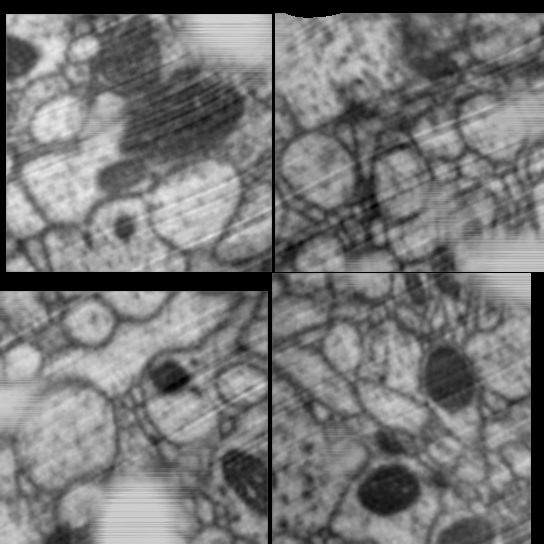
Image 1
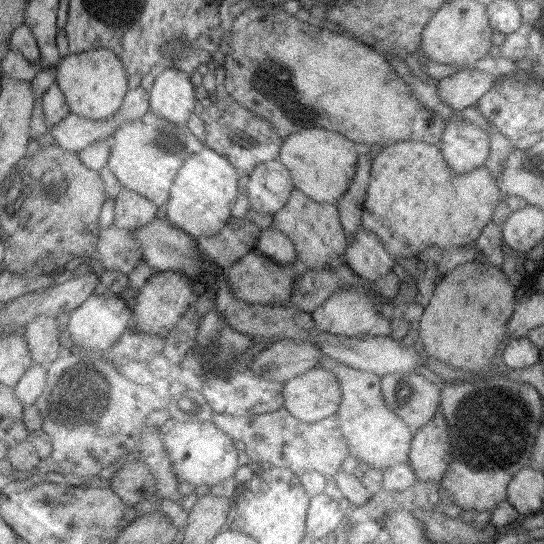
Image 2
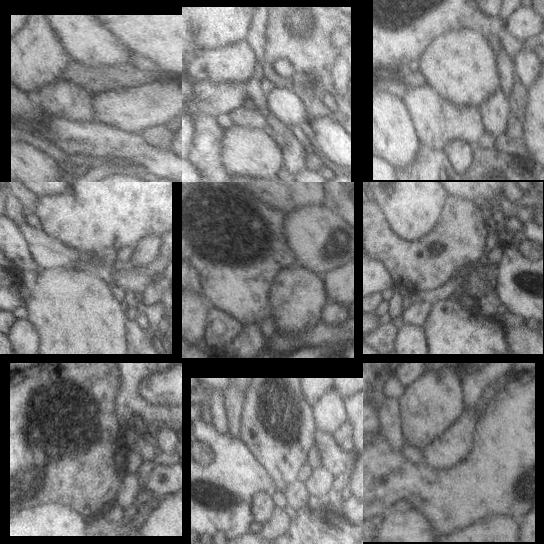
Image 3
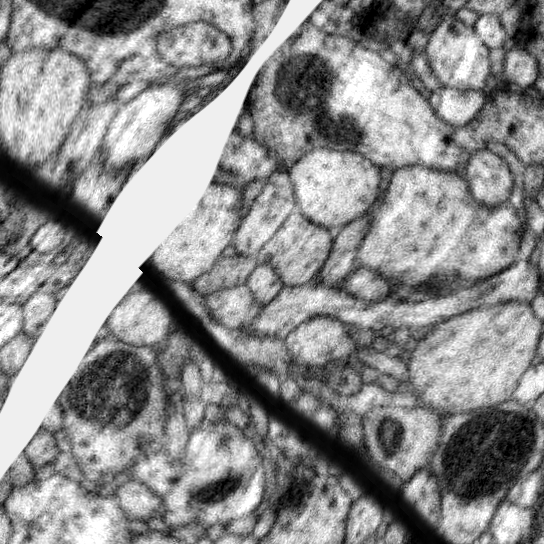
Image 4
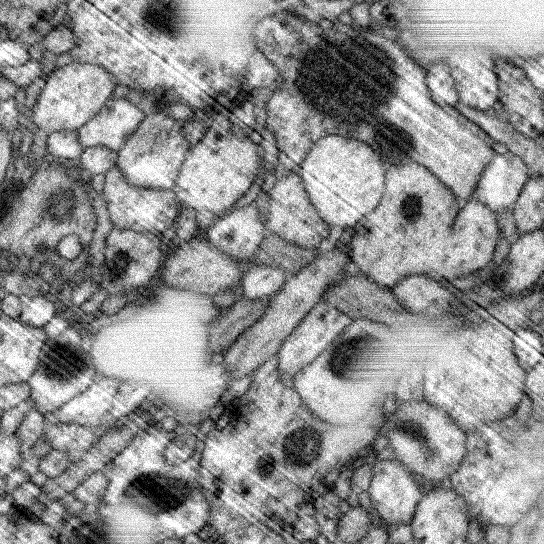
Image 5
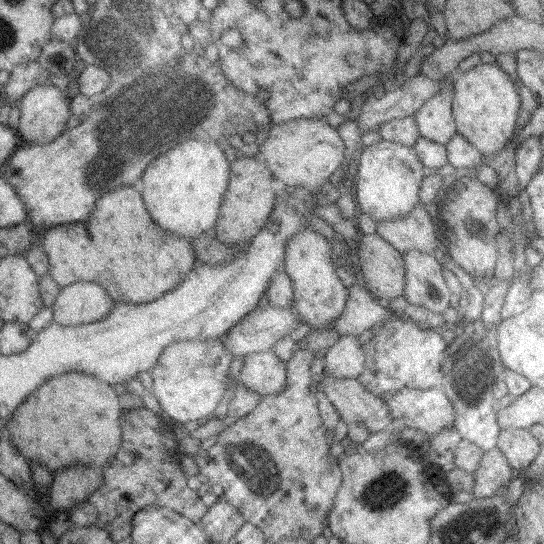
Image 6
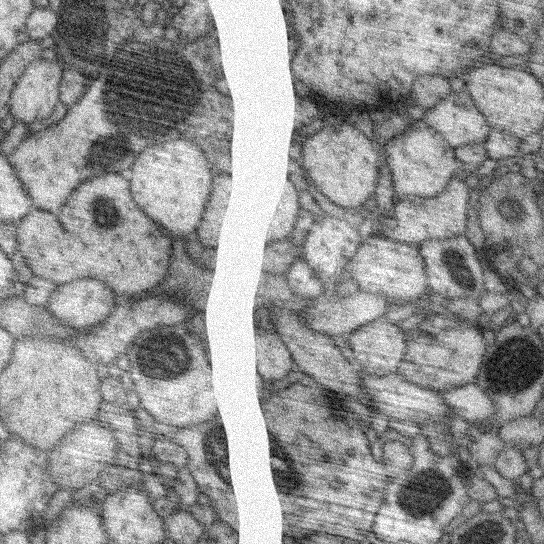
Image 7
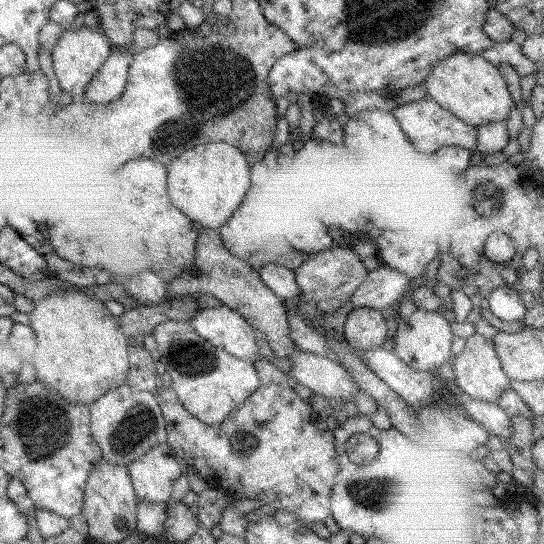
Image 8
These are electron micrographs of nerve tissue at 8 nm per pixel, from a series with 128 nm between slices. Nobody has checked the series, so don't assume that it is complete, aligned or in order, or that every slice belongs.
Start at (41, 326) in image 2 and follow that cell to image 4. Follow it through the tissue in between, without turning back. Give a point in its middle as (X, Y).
(41, 316)

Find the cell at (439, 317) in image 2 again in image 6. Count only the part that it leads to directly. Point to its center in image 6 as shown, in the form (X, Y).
(70, 421)

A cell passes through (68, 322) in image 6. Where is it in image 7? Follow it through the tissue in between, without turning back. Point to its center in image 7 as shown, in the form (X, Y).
(84, 303)

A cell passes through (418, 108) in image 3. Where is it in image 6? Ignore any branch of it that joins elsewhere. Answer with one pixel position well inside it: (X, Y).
(433, 119)

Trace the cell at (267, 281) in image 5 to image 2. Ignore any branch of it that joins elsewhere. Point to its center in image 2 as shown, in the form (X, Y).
(271, 243)

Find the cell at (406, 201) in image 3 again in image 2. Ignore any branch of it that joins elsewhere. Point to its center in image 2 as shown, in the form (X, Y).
(312, 396)

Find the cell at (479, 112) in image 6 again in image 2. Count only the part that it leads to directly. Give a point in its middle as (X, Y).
(94, 86)

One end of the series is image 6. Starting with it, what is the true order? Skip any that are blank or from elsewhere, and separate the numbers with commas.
6, 1, 7, 5, 8, 3, 4, 2

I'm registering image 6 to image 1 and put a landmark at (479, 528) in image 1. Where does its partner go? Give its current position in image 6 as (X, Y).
(474, 519)

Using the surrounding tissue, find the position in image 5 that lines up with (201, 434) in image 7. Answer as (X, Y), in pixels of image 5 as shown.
(325, 433)

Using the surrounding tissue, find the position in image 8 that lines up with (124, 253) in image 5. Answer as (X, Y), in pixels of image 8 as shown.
(417, 254)

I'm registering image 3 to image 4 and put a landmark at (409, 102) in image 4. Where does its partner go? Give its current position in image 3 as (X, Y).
(490, 442)

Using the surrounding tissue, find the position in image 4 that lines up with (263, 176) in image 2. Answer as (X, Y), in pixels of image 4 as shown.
(262, 207)

